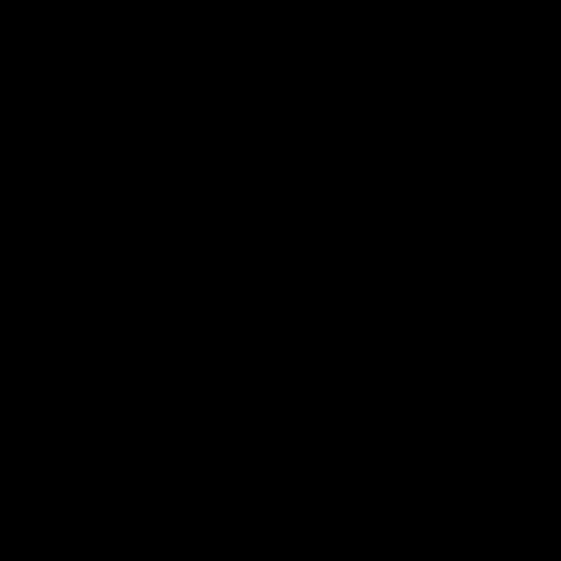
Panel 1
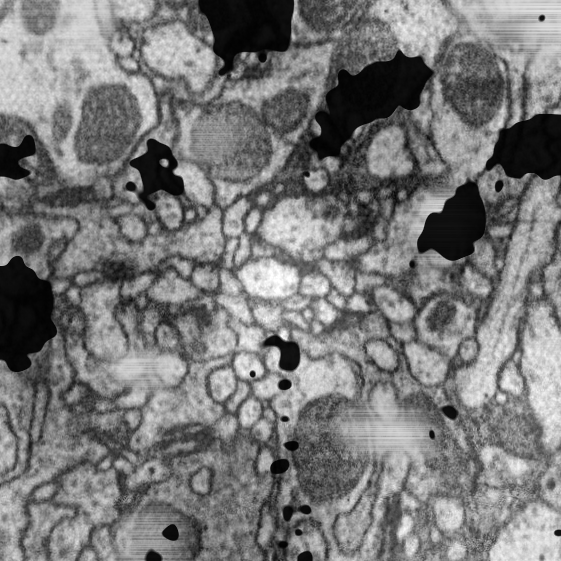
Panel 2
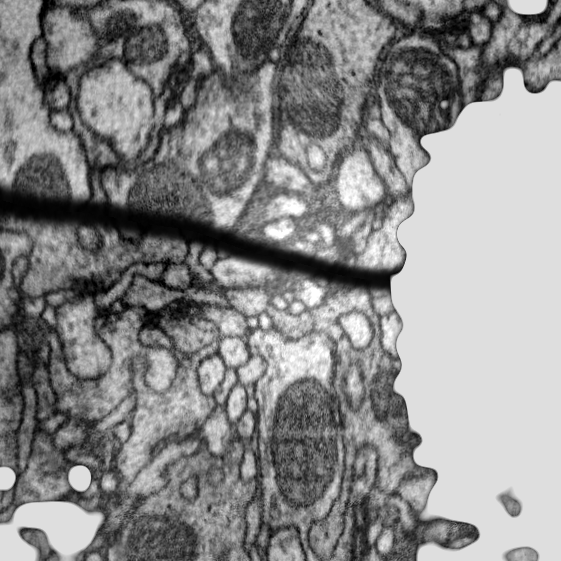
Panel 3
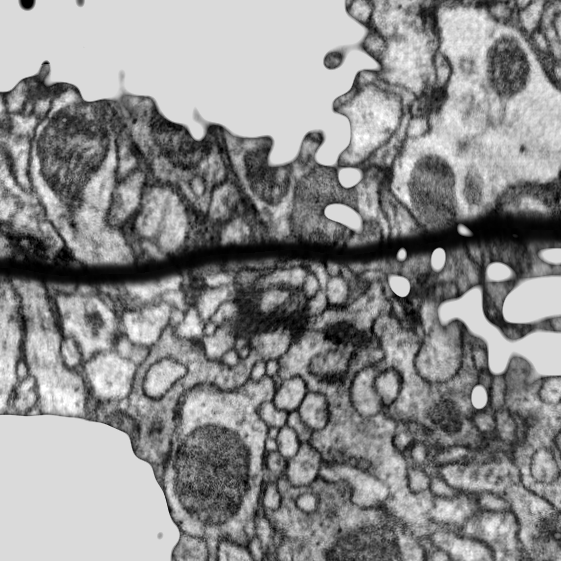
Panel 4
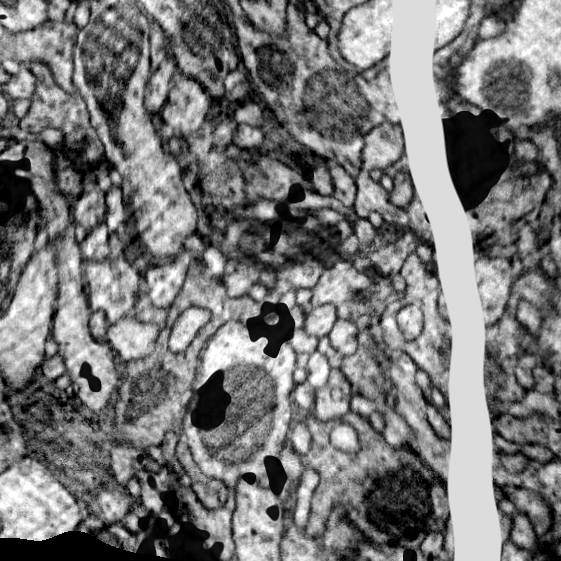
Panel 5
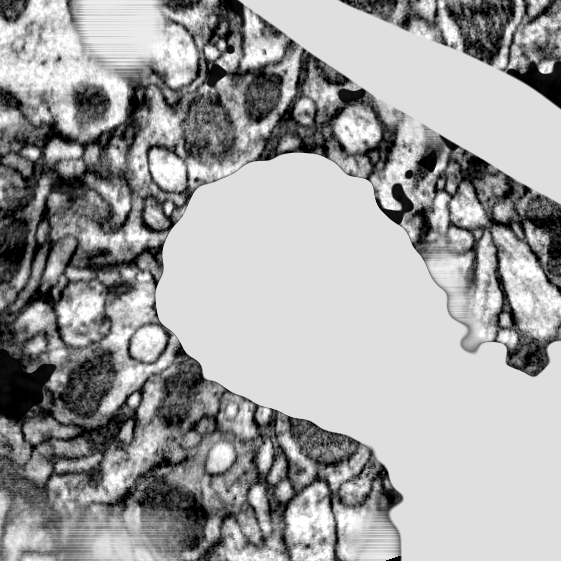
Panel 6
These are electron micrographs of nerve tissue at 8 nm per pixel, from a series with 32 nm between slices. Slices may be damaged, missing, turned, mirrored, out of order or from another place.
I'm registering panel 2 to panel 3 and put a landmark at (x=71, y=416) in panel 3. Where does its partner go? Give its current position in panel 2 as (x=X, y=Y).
(x=85, y=392)

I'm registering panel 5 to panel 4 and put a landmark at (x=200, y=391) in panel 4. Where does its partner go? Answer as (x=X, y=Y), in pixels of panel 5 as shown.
(x=223, y=332)

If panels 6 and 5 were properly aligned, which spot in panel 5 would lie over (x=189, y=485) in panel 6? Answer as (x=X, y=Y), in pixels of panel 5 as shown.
(x=378, y=464)

